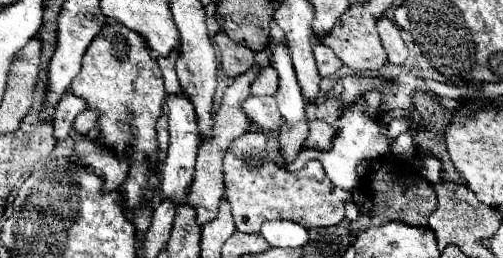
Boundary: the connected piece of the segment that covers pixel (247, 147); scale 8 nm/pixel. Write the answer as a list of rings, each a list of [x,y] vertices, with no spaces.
[[[246,131],[230,143],[224,159],[224,187],[226,199],[232,205],[232,215],[238,231],[260,233],[266,221],[294,221],[306,229],[332,227],[344,219],[344,201],[350,197],[348,191],[338,189],[324,173],[320,161],[312,159],[298,173],[280,171],[274,161],[268,161],[266,135]]]

